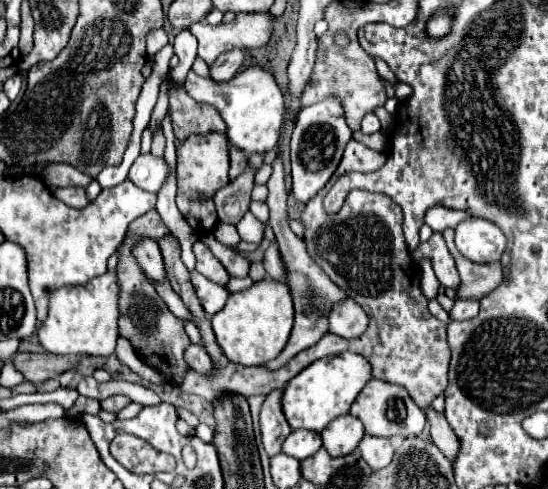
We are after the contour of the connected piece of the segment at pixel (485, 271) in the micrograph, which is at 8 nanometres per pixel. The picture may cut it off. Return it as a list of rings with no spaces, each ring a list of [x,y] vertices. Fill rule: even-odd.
[[[452,247],[450,253],[460,273],[460,287],[456,289],[458,299],[482,299],[501,283],[503,272],[500,263],[480,265],[480,263],[468,261],[458,253],[456,247]]]

